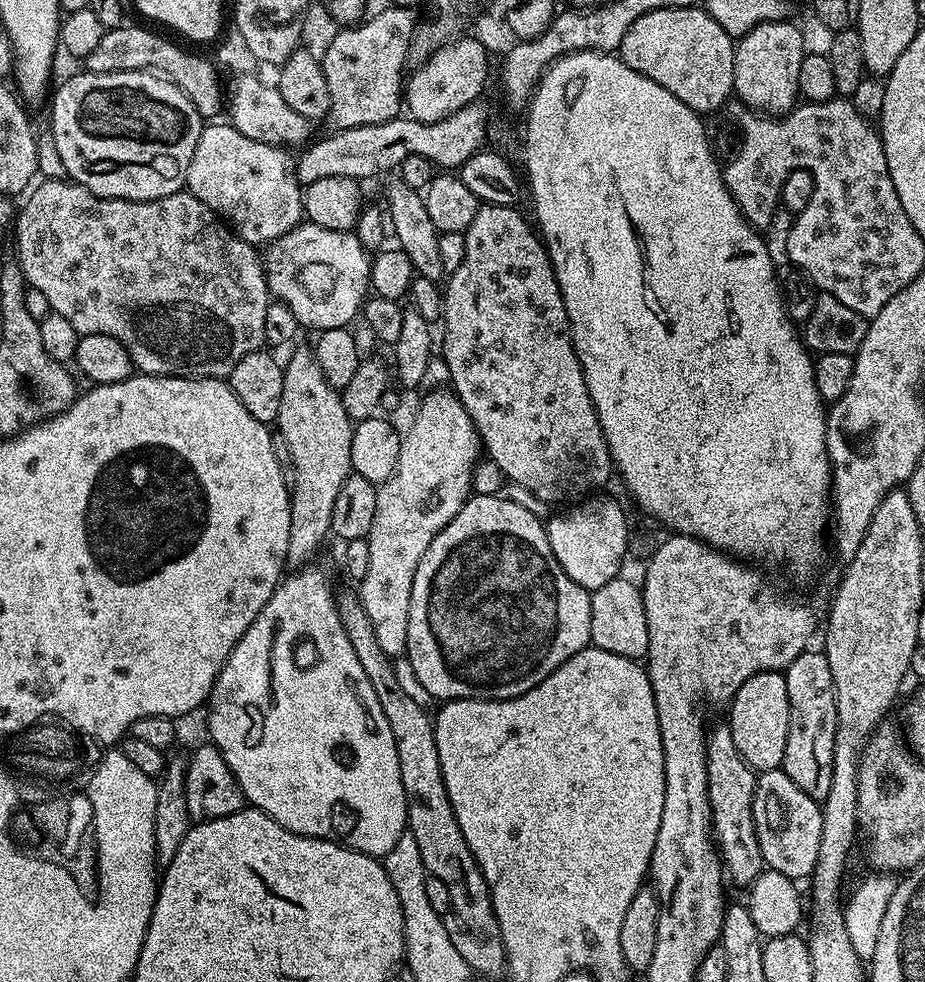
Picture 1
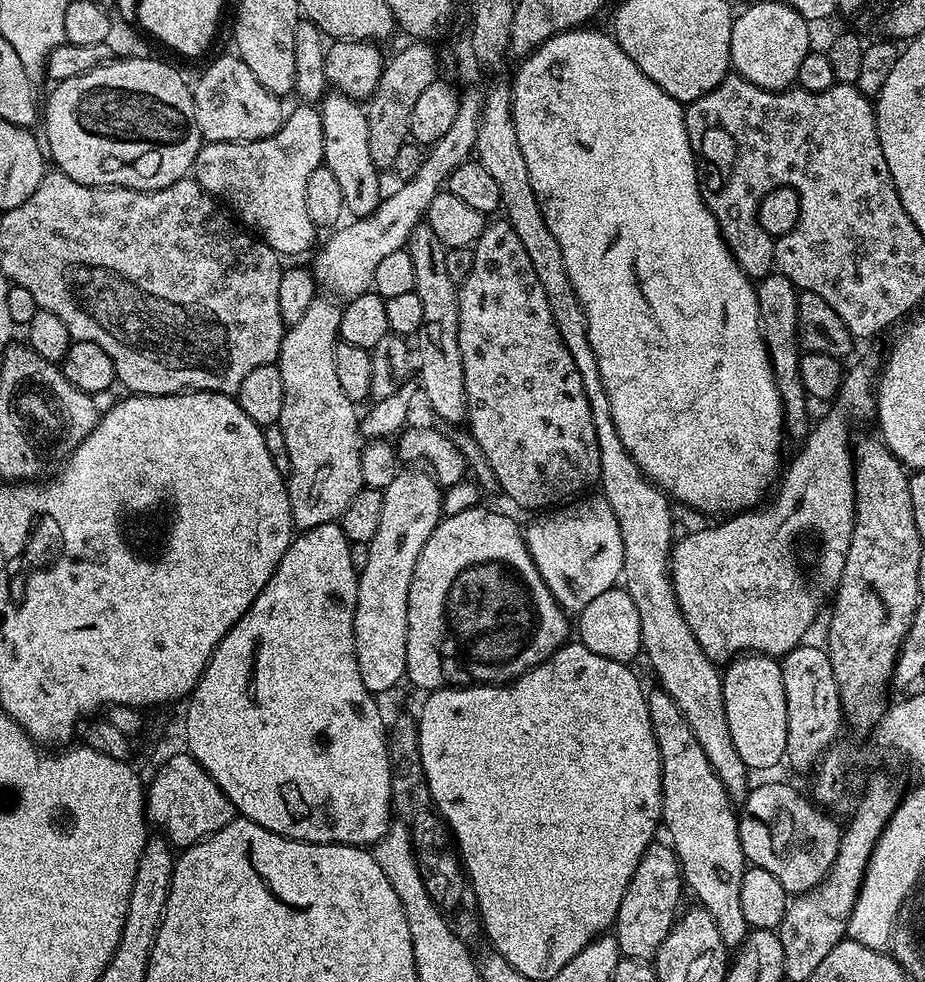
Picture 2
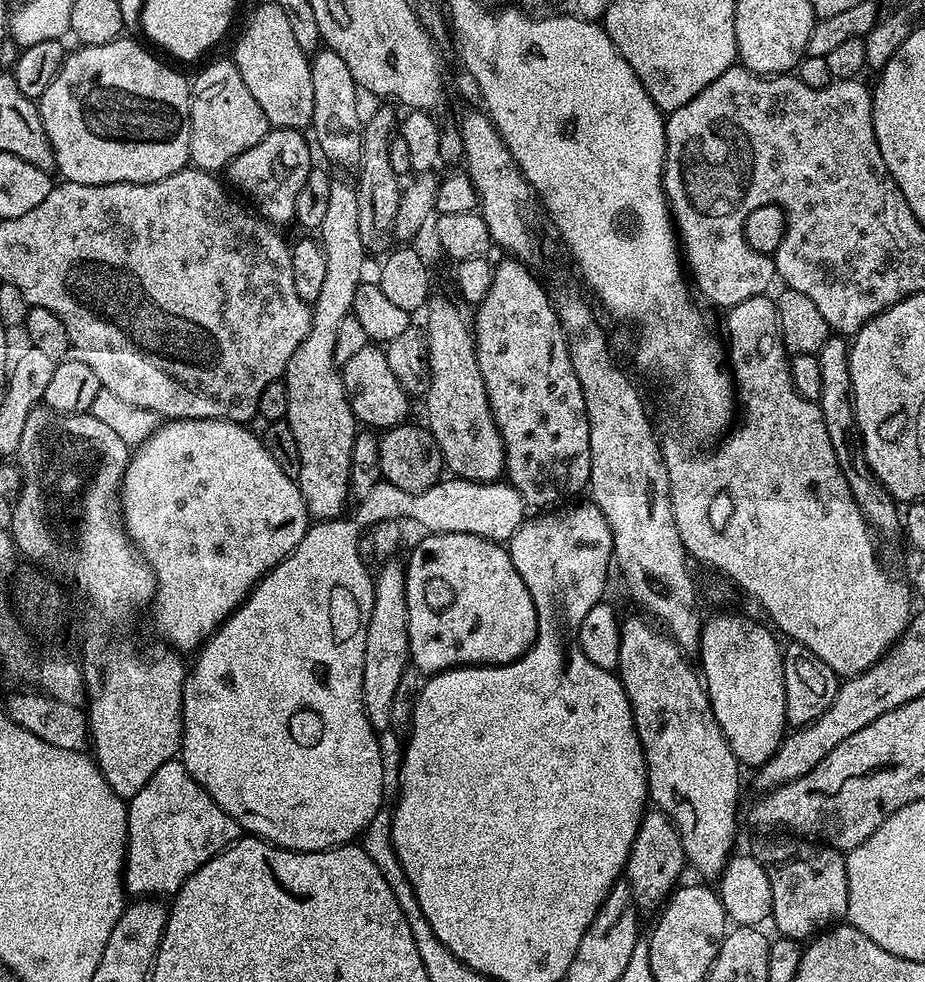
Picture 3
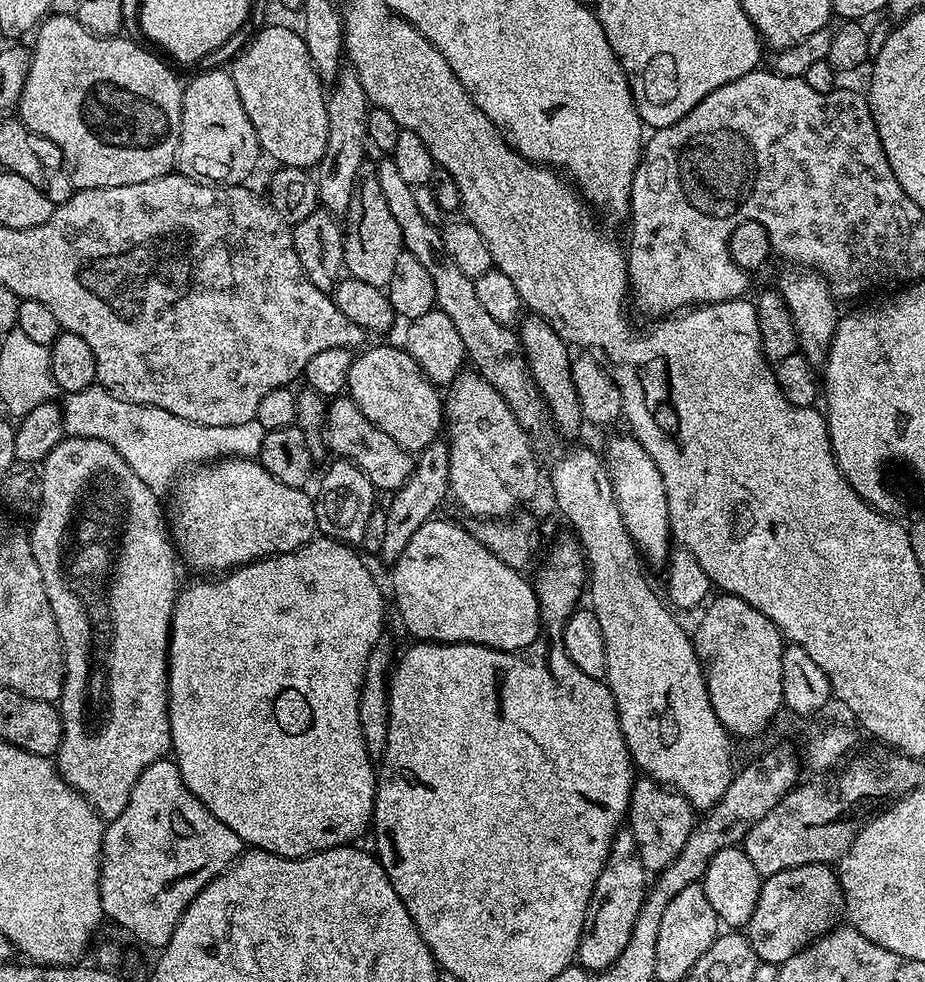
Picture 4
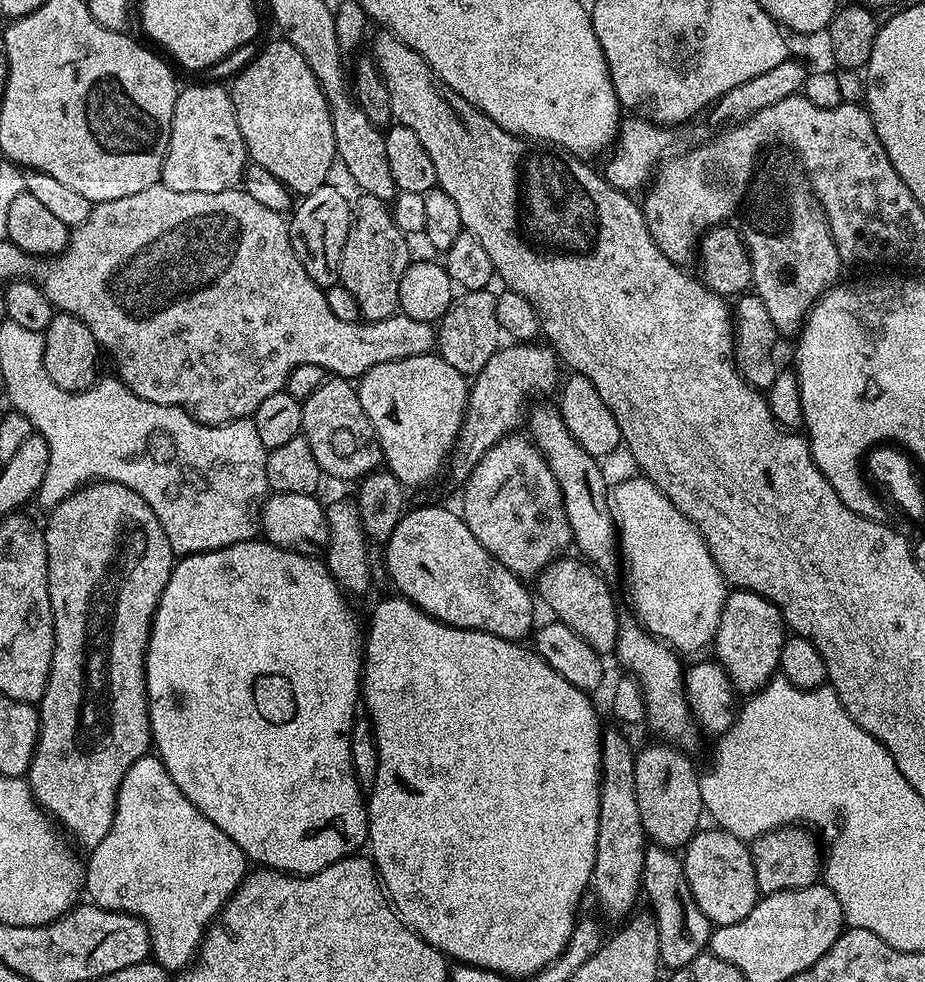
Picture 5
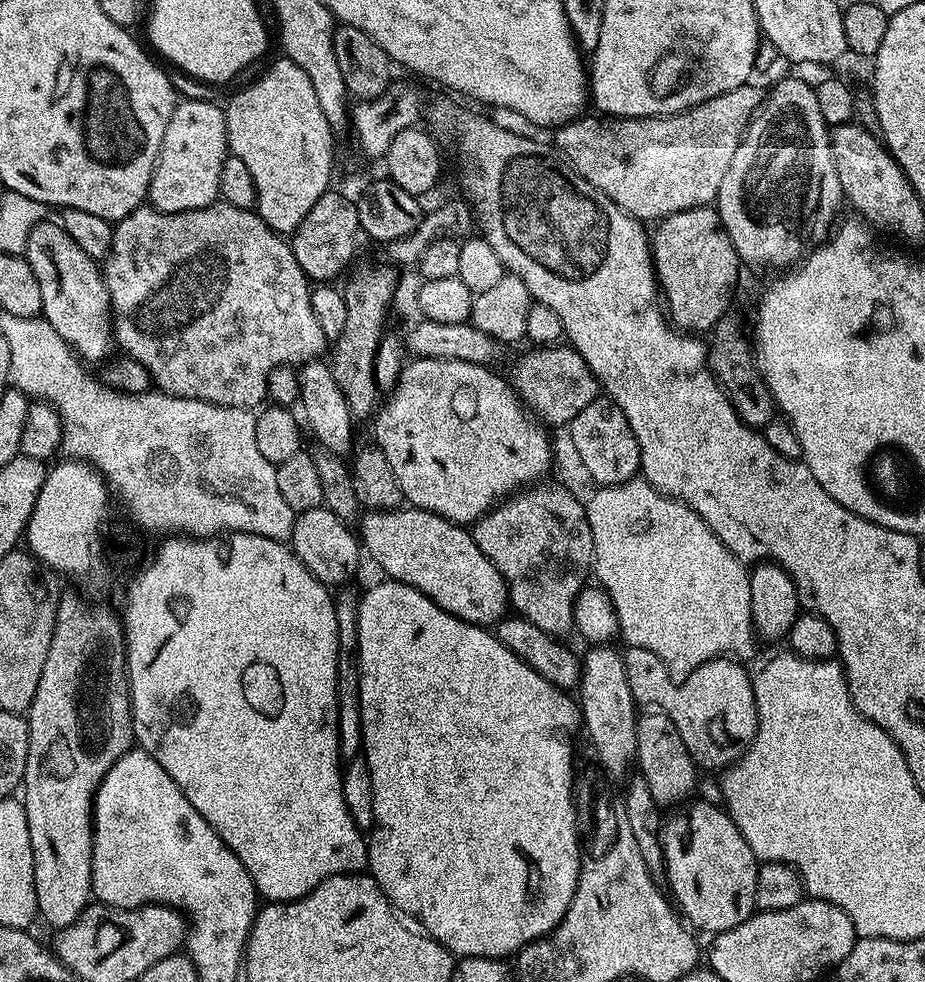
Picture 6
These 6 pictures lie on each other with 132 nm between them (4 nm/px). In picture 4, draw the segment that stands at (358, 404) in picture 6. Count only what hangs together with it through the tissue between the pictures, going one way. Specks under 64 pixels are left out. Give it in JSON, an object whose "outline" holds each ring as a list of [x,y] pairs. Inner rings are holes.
{"outline":[[[365,158],[356,175],[354,194],[350,198],[350,206],[346,213],[344,266],[347,275],[362,282],[370,282],[370,286],[387,289],[394,274],[394,266],[403,252],[405,251],[402,230],[398,230],[394,214],[390,214],[390,206],[382,194],[382,186],[378,186],[376,164],[371,159]]]}

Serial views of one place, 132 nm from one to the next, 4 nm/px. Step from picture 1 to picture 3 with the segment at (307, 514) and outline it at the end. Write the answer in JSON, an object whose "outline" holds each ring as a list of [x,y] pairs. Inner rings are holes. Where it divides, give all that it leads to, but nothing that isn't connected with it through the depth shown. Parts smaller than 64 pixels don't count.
{"outline":[[[333,179],[318,239],[326,254],[326,274],[318,298],[312,304],[312,329],[302,338],[298,350],[294,350],[282,382],[288,395],[286,419],[290,430],[294,430],[294,442],[298,442],[300,469],[294,479],[300,485],[302,502],[306,502],[306,510],[313,521],[332,522],[345,515],[344,507],[350,501],[350,454],[358,431],[358,421],[350,410],[344,389],[344,377],[334,358],[338,325],[342,318],[350,315],[354,294],[365,279],[366,249],[362,246],[358,226],[355,183]]]}

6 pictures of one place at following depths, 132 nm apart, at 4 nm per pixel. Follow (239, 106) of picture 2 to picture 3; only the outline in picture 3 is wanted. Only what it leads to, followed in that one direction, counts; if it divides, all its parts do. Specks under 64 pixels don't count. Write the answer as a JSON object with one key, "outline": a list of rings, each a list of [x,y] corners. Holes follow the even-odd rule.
{"outline":[[[231,59],[208,64],[191,81],[192,109],[190,110],[190,160],[197,168],[213,174],[227,169],[236,156],[257,146],[269,132],[270,125],[262,106],[254,102],[254,94],[246,90],[242,74],[238,74]]]}

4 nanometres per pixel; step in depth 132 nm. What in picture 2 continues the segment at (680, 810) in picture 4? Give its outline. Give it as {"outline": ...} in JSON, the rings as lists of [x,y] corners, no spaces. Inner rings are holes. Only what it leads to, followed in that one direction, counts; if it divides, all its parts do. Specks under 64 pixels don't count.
{"outline":[[[667,843],[649,844],[618,906],[614,935],[620,947],[621,957],[641,962],[655,961],[662,942],[666,942],[673,924],[678,919],[676,907],[680,904],[680,888],[682,892],[682,865],[676,859],[676,853]]]}

